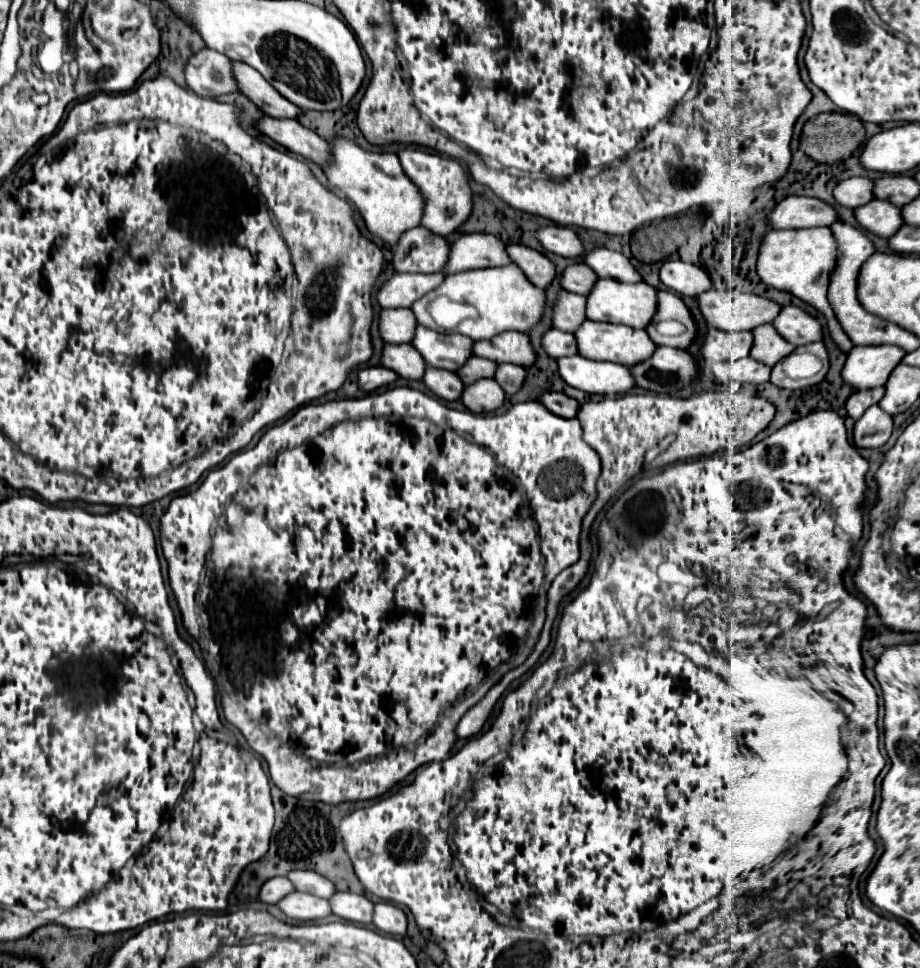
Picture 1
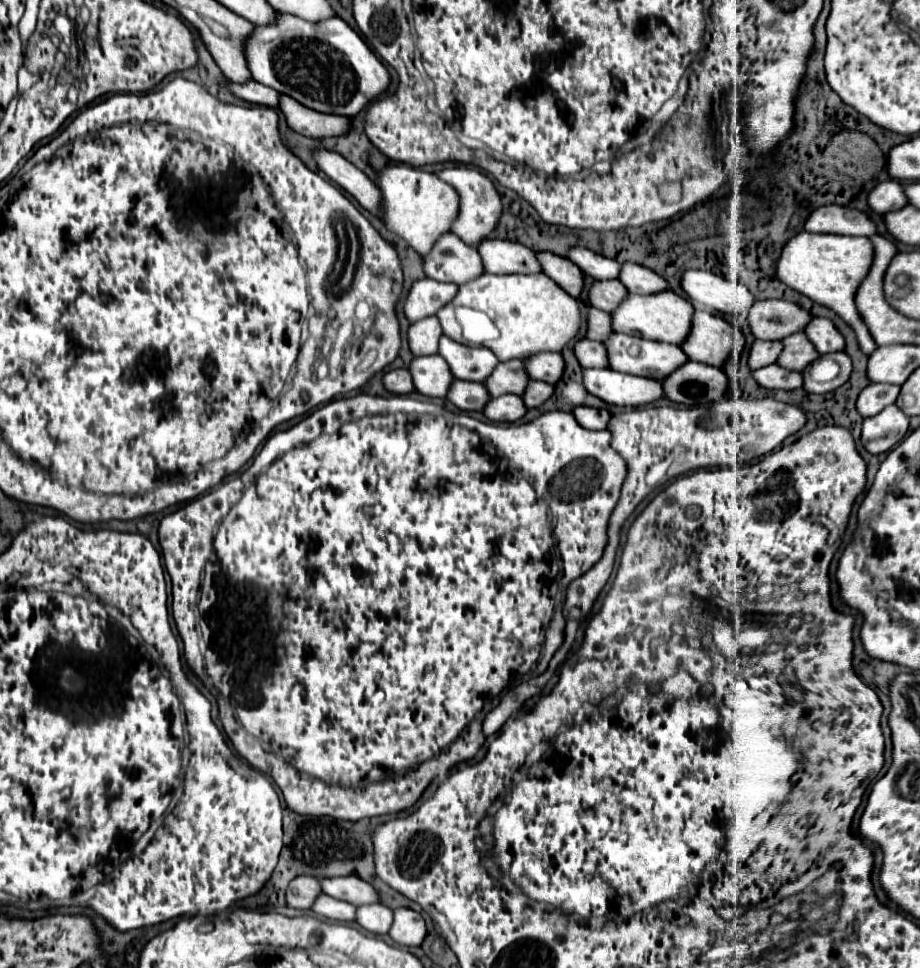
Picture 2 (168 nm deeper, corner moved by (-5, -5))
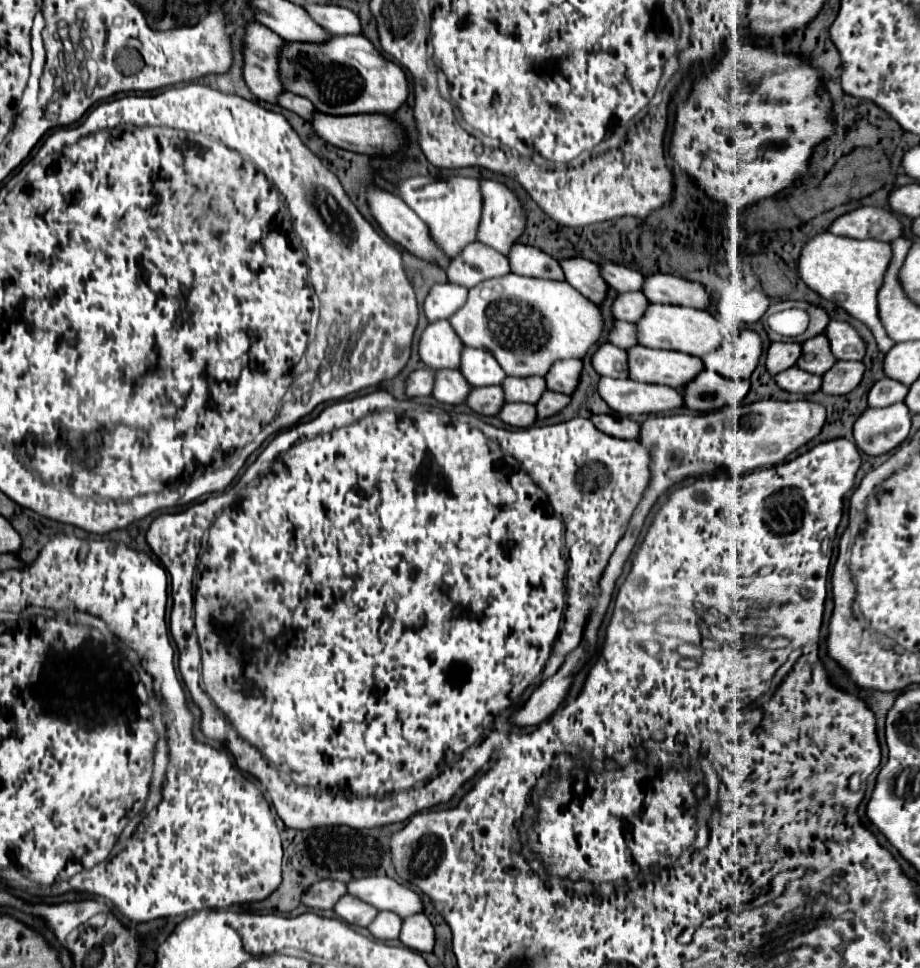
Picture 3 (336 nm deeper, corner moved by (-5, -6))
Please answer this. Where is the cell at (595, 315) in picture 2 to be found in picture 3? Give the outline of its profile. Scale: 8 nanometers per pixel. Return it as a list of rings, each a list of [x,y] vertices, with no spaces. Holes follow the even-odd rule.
[[[616,320],[616,322],[614,322],[614,328],[612,328],[610,336],[608,336],[608,340],[610,340],[614,346],[624,348],[624,350],[628,350],[630,346],[636,346],[636,344],[638,344],[638,338],[636,338],[636,334],[634,334],[634,324]]]

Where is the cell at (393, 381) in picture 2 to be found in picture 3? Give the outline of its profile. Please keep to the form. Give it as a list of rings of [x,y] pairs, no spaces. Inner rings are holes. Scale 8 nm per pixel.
[[[416,370],[406,380],[406,394],[412,396],[430,396],[434,386],[434,370]]]

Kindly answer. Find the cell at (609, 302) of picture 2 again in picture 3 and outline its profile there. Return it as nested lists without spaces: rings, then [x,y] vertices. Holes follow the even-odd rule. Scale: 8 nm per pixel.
[[[626,292],[626,294],[618,294],[618,298],[614,300],[612,306],[612,314],[616,320],[626,320],[626,322],[638,322],[638,318],[642,318],[642,310],[648,306],[650,302],[646,300],[646,296],[642,292]]]

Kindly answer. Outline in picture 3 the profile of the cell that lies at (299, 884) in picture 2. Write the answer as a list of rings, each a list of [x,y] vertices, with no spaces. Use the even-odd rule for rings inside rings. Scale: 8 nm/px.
[[[322,880],[304,892],[302,902],[308,908],[330,910],[330,908],[334,908],[334,902],[338,902],[338,898],[342,898],[342,894],[346,894],[346,884],[334,882],[334,880]]]

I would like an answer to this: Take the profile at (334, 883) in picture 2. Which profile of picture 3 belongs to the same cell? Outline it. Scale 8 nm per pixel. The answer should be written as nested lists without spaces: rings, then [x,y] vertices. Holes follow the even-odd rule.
[[[388,876],[352,880],[348,882],[348,894],[358,896],[360,900],[372,904],[378,910],[390,910],[400,918],[424,912],[420,894],[404,884],[398,884],[394,878]]]

